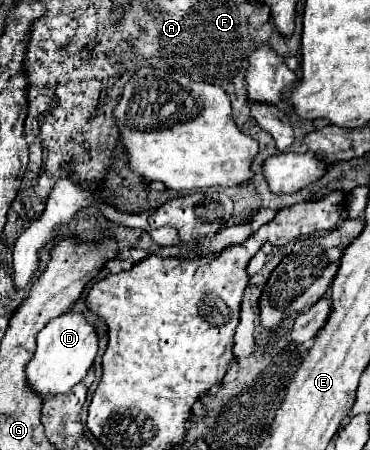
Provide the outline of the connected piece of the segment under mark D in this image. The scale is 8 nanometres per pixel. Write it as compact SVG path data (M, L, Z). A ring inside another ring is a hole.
M66 311L54 319L50 319L48 325L38 333L38 349L26 369L28 383L40 397L66 393L78 381L82 381L86 377L86 371L92 367L96 353L98 353L96 325L88 323L82 313Z

